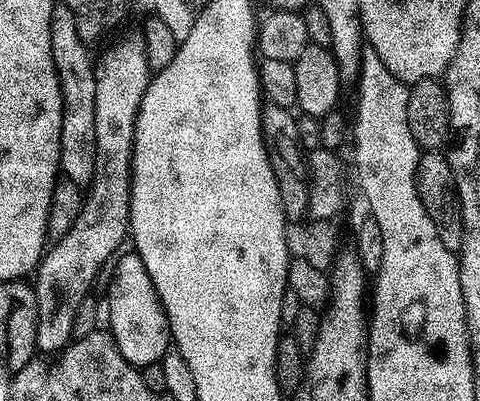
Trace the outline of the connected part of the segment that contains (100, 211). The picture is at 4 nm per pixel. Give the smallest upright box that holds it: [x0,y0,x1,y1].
[34,35,150,354]

